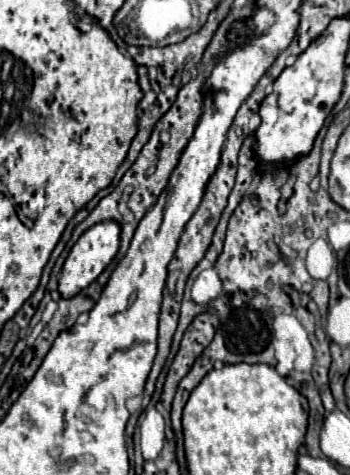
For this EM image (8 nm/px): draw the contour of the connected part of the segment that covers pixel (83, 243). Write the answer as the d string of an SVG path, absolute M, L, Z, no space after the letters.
M100 221L100 223L92 225L86 233L82 233L82 237L72 247L72 251L64 263L64 269L62 269L64 275L62 275L60 287L58 287L62 297L74 297L84 287L88 287L92 281L96 281L96 277L108 267L108 263L118 253L118 247L120 247L120 225L116 225L116 221Z

